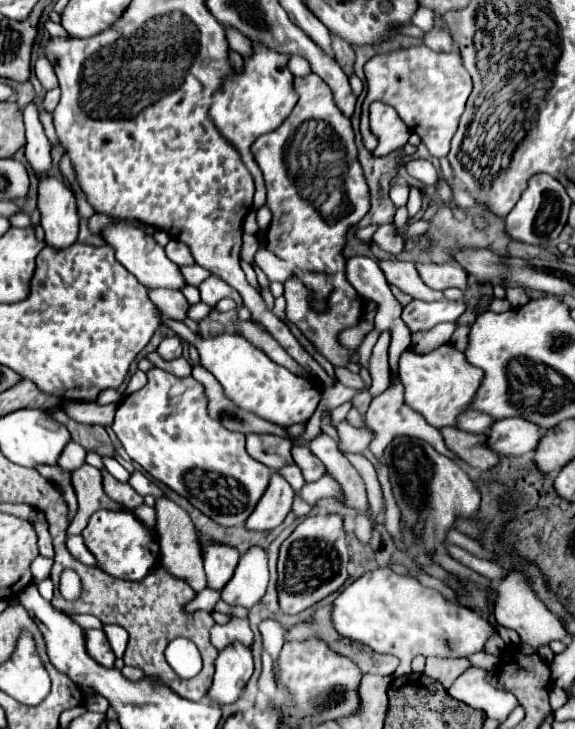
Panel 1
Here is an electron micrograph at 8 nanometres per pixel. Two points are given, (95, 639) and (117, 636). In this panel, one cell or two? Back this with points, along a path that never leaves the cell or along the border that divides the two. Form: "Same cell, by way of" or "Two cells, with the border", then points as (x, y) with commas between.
Two cells, with the border (102, 628), (105, 632), (105, 635), (107, 636), (108, 642), (110, 643), (111, 650), (114, 652), (114, 655), (117, 658)

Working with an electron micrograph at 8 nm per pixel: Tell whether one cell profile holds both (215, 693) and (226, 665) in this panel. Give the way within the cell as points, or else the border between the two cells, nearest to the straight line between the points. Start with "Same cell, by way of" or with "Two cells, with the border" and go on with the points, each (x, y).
Same cell, by way of (226, 681)

